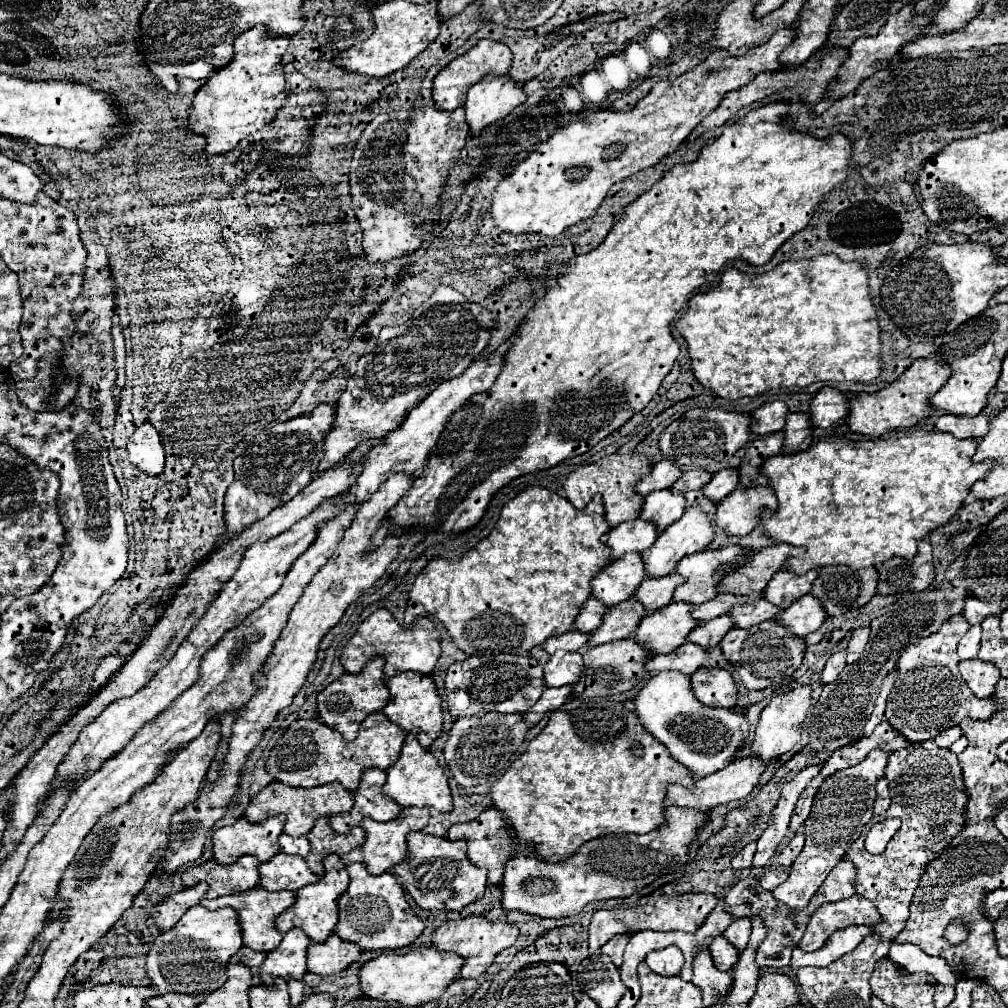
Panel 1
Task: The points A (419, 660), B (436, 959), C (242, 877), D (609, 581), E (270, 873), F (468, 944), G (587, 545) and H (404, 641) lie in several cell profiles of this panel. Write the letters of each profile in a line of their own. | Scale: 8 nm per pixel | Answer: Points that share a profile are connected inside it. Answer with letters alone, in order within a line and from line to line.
A H
B
C
D
E
F
G

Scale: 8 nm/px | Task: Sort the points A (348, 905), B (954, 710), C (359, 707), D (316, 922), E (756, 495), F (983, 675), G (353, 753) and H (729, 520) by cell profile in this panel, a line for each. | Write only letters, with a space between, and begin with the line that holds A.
A
B
C
D
E H
F
G

